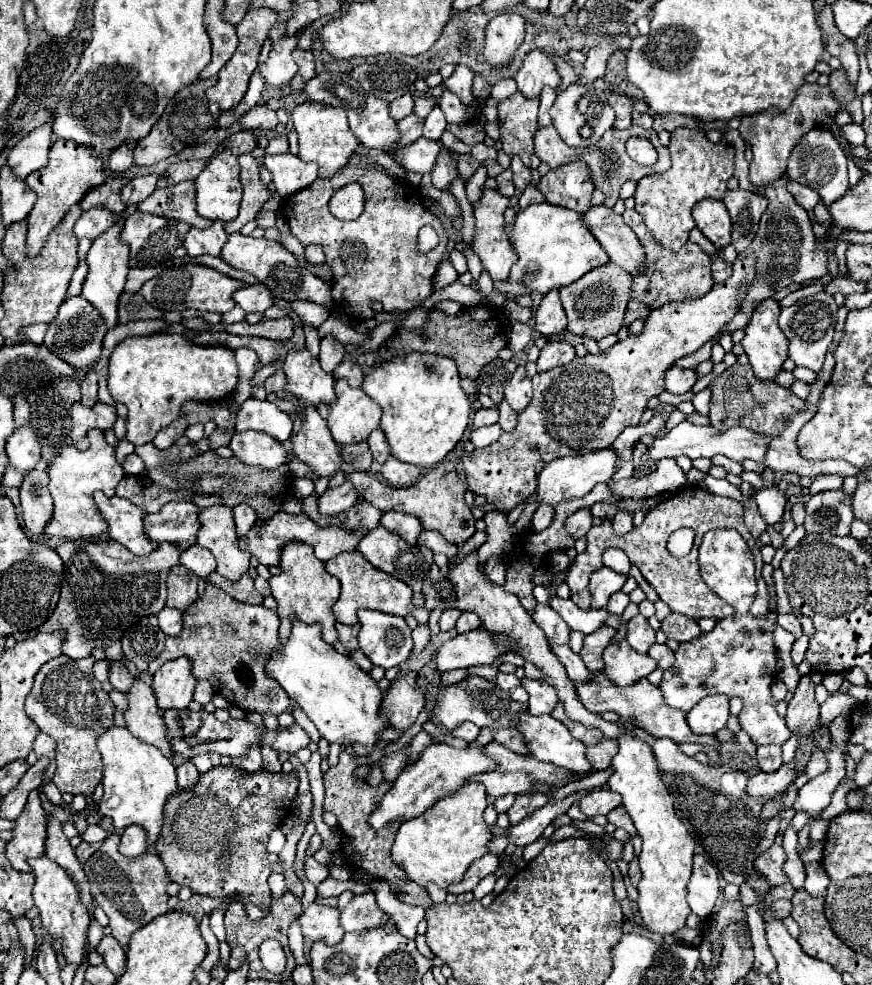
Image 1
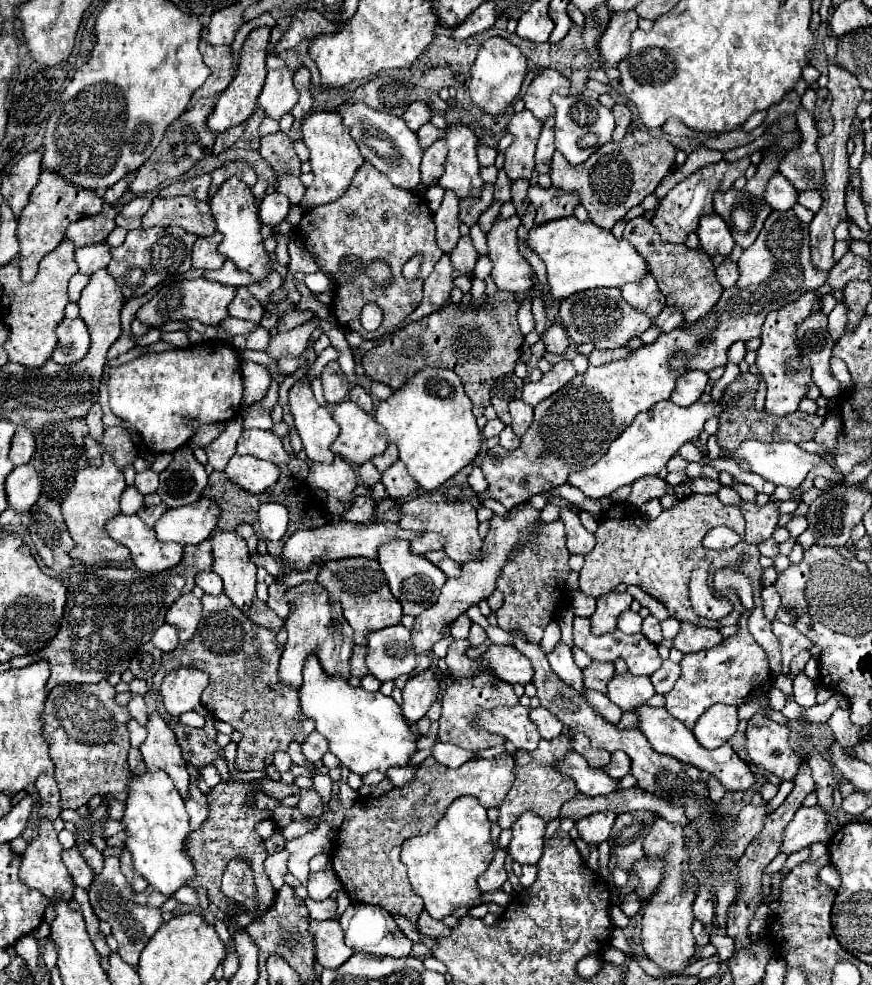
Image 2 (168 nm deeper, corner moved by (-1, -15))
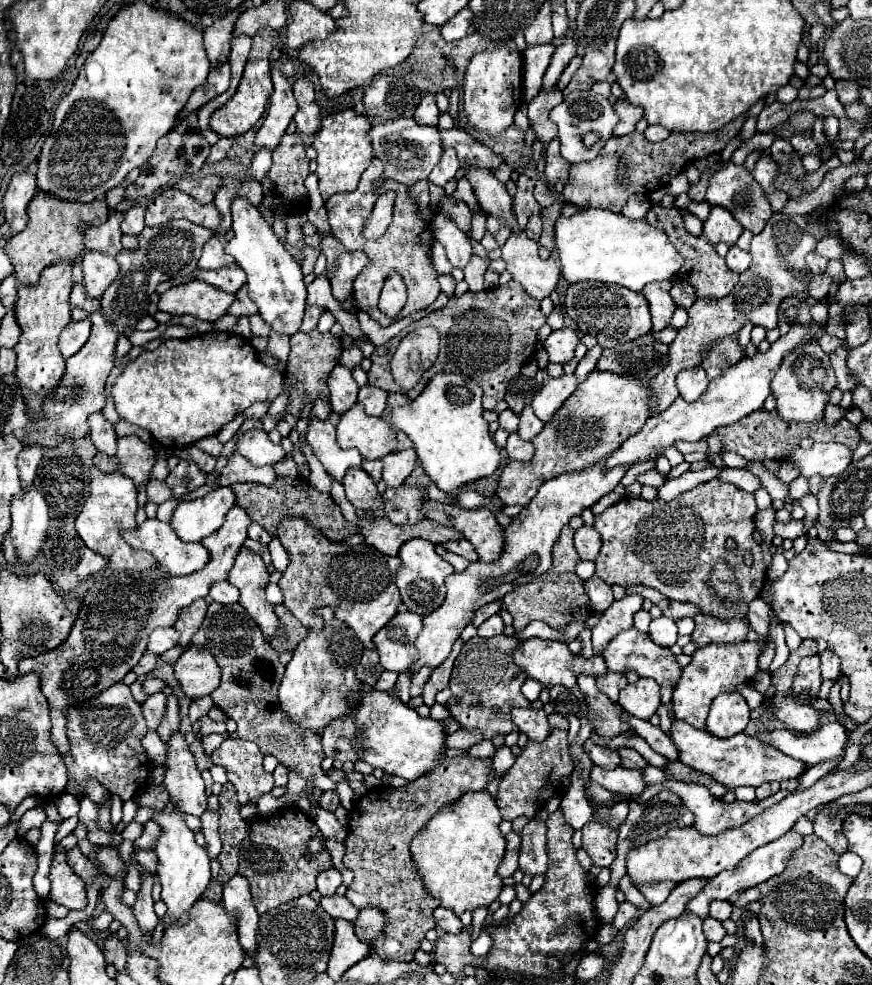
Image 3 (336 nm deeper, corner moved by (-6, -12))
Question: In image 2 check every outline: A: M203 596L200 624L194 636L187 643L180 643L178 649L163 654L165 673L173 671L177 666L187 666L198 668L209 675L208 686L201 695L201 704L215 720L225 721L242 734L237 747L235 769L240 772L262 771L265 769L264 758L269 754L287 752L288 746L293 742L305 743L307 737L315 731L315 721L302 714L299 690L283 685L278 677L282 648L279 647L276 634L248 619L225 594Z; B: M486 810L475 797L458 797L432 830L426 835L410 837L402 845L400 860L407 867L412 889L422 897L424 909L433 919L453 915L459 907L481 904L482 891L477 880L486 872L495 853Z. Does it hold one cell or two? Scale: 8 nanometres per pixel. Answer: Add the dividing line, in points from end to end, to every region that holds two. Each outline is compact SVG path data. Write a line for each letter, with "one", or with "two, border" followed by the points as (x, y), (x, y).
A: one
B: one

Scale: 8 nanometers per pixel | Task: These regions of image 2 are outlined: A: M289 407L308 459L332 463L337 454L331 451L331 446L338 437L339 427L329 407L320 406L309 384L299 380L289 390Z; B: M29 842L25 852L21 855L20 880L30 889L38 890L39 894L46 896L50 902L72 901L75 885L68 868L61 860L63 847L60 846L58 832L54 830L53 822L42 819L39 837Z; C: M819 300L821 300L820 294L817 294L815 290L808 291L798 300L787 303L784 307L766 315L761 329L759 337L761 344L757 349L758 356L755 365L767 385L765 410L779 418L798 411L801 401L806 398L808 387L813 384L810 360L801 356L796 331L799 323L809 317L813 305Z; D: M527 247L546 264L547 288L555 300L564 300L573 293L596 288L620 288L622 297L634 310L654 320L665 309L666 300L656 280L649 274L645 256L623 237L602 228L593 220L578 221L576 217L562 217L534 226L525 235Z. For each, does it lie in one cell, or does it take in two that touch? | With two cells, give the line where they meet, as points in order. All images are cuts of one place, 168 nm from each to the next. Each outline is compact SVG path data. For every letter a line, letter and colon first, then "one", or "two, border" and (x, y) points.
A: one
B: one
C: one
D: two, border (649, 274), (639, 282), (628, 282), (620, 288)

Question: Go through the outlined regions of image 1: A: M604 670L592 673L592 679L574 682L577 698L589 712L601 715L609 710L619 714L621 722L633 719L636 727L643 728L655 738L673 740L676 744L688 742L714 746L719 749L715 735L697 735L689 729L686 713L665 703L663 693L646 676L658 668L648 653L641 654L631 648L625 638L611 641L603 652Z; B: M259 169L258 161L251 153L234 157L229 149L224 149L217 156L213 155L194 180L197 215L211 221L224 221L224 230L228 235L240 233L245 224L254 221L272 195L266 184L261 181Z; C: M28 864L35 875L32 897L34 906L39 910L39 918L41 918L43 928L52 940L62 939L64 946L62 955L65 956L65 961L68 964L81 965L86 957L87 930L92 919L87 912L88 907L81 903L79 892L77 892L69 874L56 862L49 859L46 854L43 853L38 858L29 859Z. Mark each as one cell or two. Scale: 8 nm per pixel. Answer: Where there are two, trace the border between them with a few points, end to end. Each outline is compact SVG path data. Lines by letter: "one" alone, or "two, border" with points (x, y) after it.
A: two, border (604, 668), (605, 674), (618, 685), (628, 685), (637, 679), (645, 677)
B: two, border (236, 157), (241, 198), (237, 214), (232, 220), (224, 221)
C: one

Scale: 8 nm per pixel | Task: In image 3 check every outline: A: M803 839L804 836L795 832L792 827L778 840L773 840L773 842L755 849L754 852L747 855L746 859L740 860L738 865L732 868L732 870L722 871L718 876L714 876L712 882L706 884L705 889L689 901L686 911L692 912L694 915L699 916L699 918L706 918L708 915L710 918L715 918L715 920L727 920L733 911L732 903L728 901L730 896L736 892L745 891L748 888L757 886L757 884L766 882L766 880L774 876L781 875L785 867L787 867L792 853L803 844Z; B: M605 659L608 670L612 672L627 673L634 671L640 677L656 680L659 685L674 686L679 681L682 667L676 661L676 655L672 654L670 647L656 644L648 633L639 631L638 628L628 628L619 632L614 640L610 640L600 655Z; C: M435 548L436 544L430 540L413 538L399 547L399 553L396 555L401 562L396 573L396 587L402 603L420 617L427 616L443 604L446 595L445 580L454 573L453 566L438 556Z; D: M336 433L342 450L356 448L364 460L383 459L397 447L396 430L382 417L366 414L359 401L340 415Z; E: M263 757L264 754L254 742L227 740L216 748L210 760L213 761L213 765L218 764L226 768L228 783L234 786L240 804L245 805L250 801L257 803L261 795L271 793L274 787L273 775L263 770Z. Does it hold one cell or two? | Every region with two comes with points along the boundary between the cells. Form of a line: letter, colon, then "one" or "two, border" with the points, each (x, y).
A: two, border (727, 901), (724, 899), (713, 899), (709, 903), (708, 914)
B: one
C: one
D: one
E: one

